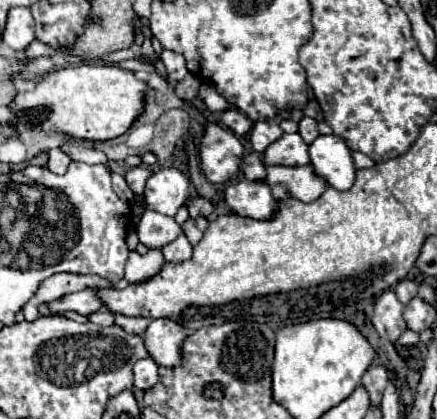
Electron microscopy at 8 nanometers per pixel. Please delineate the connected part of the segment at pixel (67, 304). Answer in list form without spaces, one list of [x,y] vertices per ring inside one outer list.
[[[84,288],[82,292],[66,294],[60,300],[54,300],[54,302],[48,304],[50,312],[56,314],[56,312],[64,312],[64,310],[74,310],[74,312],[78,312],[82,316],[90,316],[90,314],[98,312],[104,306],[104,302],[98,296],[100,290],[102,288]]]

